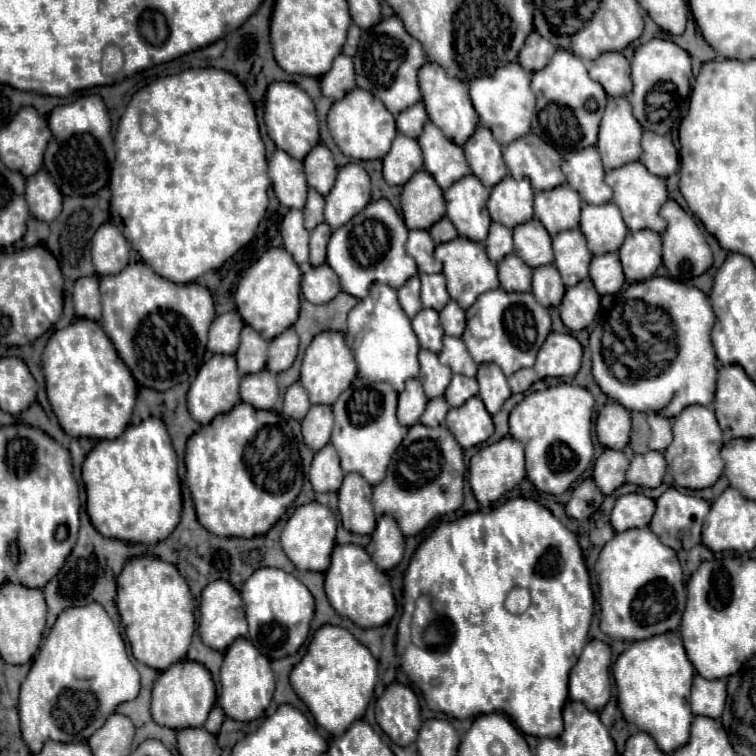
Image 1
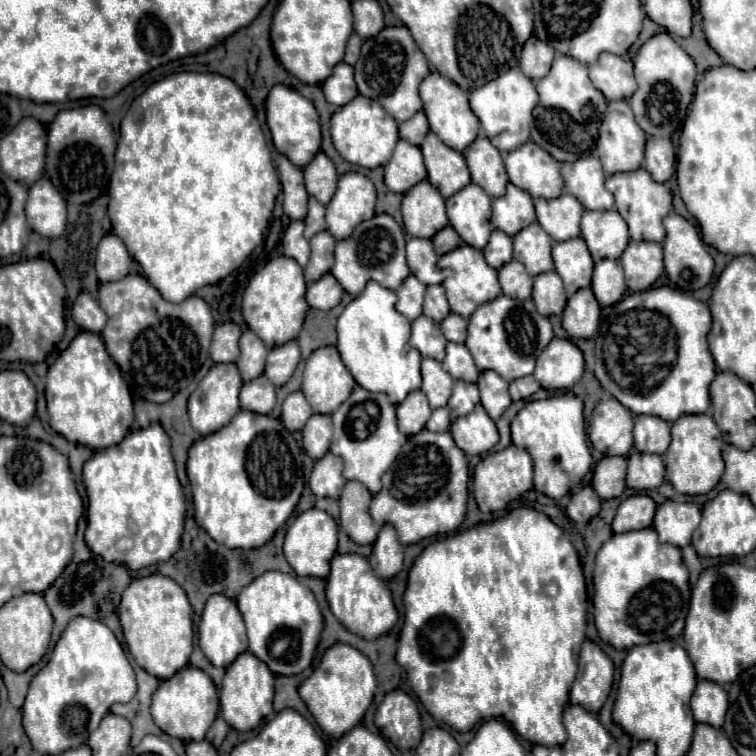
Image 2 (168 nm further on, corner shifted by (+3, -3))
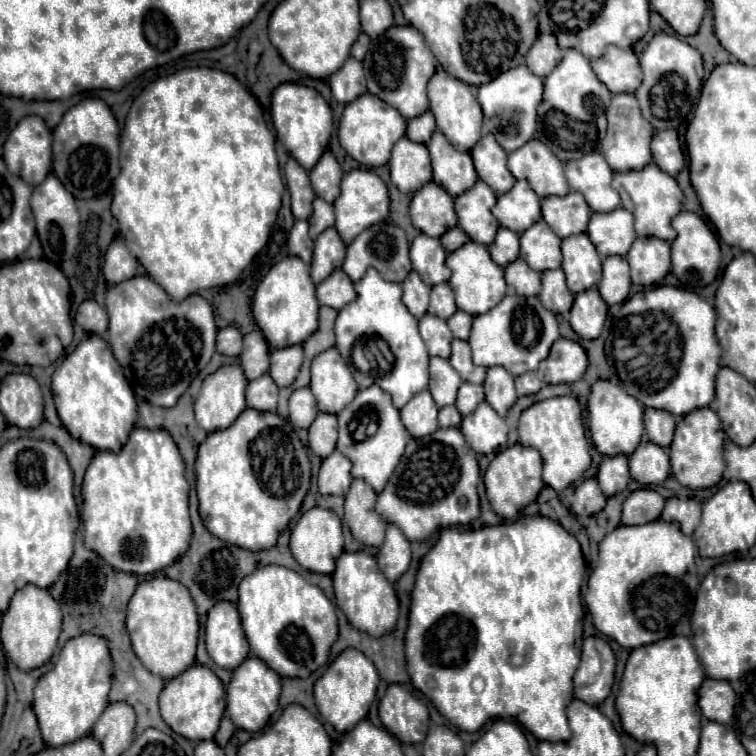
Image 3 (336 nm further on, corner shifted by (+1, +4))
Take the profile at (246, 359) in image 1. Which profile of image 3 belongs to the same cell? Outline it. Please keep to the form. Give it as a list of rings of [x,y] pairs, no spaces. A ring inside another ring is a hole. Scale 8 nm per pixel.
[[[254,329],[252,333],[244,335],[244,349],[238,359],[248,381],[268,373],[268,355],[270,355],[270,345],[260,329]]]

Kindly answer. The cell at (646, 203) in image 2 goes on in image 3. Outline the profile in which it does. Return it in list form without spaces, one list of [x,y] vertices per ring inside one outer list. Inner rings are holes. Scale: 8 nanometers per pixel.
[[[650,163],[644,167],[644,171],[626,171],[626,173],[614,173],[612,187],[618,191],[622,199],[622,207],[632,211],[636,219],[636,233],[638,237],[658,237],[664,241],[672,241],[676,233],[672,231],[672,217],[676,217],[682,211],[684,193],[678,187],[676,179],[668,173],[660,171],[656,163]]]

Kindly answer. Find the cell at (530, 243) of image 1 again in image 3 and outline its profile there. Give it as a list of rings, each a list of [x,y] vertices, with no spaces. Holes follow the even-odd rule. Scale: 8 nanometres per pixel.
[[[544,221],[534,223],[520,235],[520,257],[540,273],[558,269],[562,263],[560,243],[560,237]]]

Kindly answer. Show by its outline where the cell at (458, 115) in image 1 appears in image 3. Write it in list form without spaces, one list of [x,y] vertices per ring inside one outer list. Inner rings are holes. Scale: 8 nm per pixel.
[[[438,69],[434,77],[428,81],[428,99],[430,99],[430,111],[436,117],[436,127],[448,137],[448,141],[458,151],[470,151],[476,141],[480,139],[482,131],[482,107],[478,99],[472,93],[472,87],[452,75],[448,75],[444,69]]]

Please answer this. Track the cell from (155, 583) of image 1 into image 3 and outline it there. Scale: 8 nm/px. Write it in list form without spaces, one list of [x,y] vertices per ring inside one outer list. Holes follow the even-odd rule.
[[[154,577],[138,585],[128,605],[126,627],[136,657],[142,665],[164,679],[174,679],[196,663],[198,643],[198,613],[188,589],[168,577]]]

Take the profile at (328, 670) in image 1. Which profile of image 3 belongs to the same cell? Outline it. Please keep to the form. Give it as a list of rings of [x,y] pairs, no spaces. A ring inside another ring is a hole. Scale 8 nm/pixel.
[[[346,649],[336,657],[336,661],[328,667],[328,671],[314,685],[314,699],[320,715],[340,733],[350,731],[358,721],[368,715],[368,709],[376,697],[378,673],[370,659],[356,649]]]

